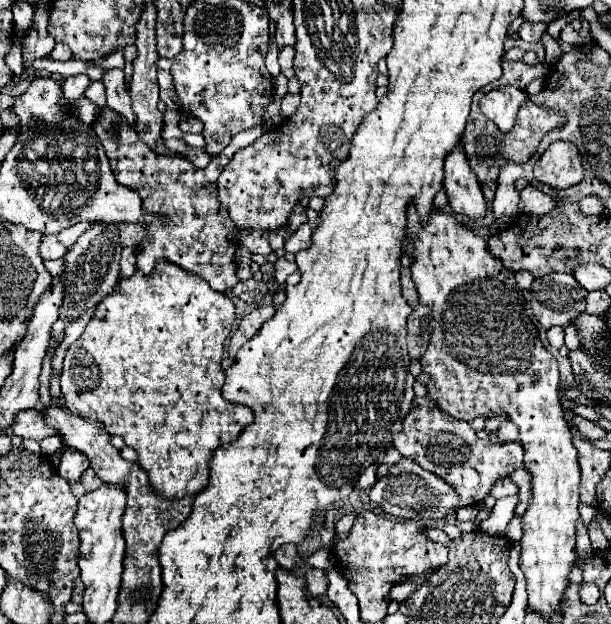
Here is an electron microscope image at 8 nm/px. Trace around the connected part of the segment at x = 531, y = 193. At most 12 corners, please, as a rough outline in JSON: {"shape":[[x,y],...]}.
{"shape":[[535,186],[523,188],[519,208],[527,214],[545,214],[557,206]]}

